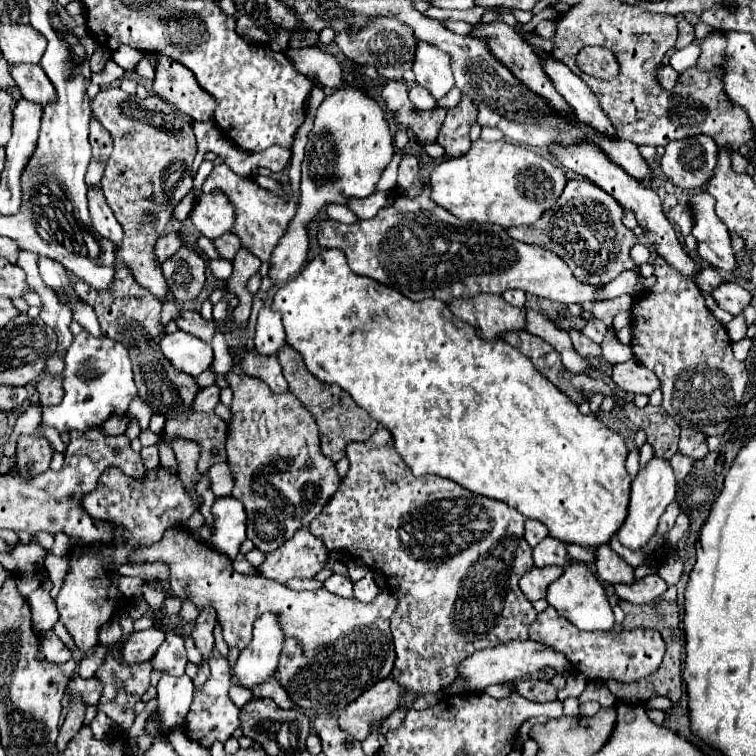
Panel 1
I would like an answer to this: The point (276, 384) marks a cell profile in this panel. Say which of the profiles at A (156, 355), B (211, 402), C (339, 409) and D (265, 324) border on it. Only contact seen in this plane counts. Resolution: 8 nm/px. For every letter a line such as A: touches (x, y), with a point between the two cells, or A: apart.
A: apart
B: apart
C: touches (282, 373)
D: touches (263, 355)

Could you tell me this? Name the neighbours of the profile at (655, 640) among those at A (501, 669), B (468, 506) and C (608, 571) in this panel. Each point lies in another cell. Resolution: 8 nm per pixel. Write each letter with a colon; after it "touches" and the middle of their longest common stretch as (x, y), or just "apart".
A: touches (555, 649)
B: touches (529, 626)
C: apart

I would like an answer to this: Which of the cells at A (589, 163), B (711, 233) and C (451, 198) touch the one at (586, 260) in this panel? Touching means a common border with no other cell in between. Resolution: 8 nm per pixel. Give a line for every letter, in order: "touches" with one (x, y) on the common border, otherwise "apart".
A: touches (605, 191)
B: apart
C: touches (560, 195)

